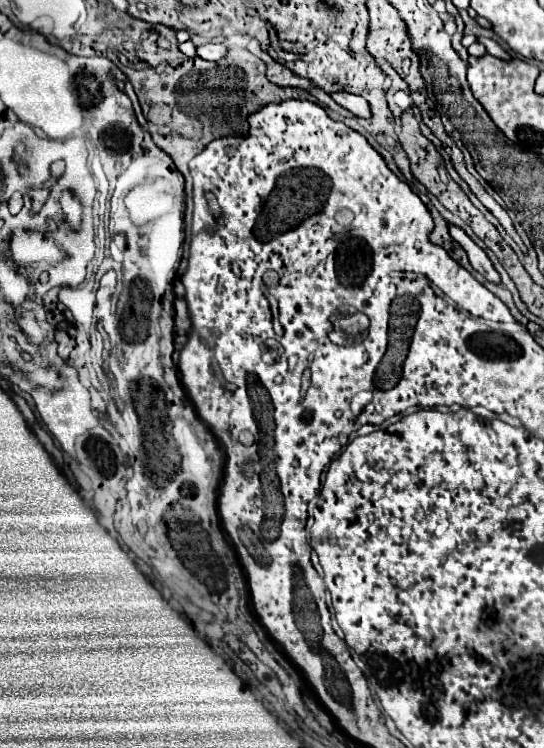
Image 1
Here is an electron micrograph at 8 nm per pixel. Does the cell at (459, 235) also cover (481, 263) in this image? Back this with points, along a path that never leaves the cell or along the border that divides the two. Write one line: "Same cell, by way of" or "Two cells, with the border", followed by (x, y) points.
Same cell, by way of (472, 249)

